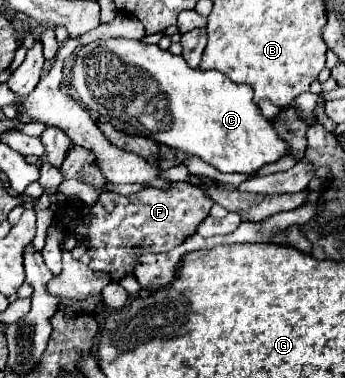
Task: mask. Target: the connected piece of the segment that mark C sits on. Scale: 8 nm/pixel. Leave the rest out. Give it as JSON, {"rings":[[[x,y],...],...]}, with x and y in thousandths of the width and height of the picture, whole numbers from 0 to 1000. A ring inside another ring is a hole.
{"rings":[[[310,103],[229,124],[206,188],[206,235],[270,304],[322,325],[333,341],[571,410],[641,458],[710,458],[728,468],[757,442],[843,410],[843,389],[832,389],[786,320],[733,272],[733,235],[722,225],[687,225],[635,188],[548,183],[525,146],[496,146],[455,119],[420,119],[397,103]]]}

